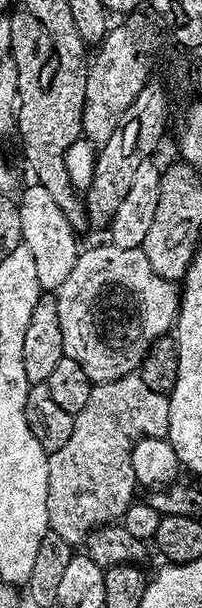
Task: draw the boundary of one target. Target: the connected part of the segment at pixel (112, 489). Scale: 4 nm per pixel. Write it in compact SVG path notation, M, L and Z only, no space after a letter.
M138 373L121 376L121 380L100 382L92 385L89 401L85 408L75 415L73 432L69 441L57 448L48 457L49 480L47 481L47 521L48 531L61 540L65 540L73 548L86 543L87 537L100 526L118 523L124 512L136 501L137 483L133 472L133 448L143 438L166 438L169 432L169 404L170 397L161 392L153 392L145 380L141 380Z

